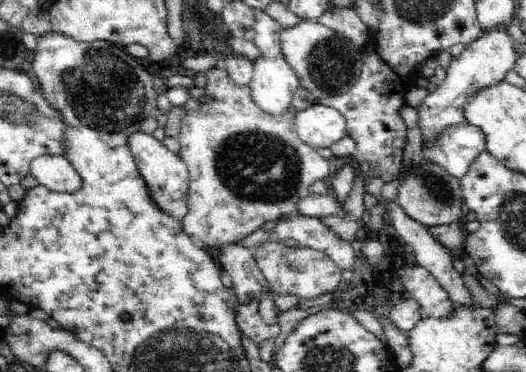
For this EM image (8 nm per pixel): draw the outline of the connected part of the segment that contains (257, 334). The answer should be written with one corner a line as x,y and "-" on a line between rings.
253,299
247,305
236,307
236,321
239,330
257,344
257,347
261,342
271,338
275,339
280,334
279,323
277,325
264,323
259,314
258,305
259,301

